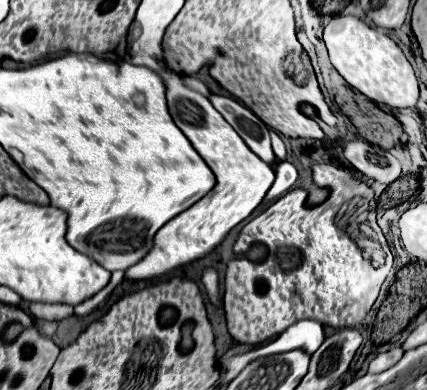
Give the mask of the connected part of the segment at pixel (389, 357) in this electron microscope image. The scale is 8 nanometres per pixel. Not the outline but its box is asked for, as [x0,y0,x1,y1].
[368,347,404,373]

